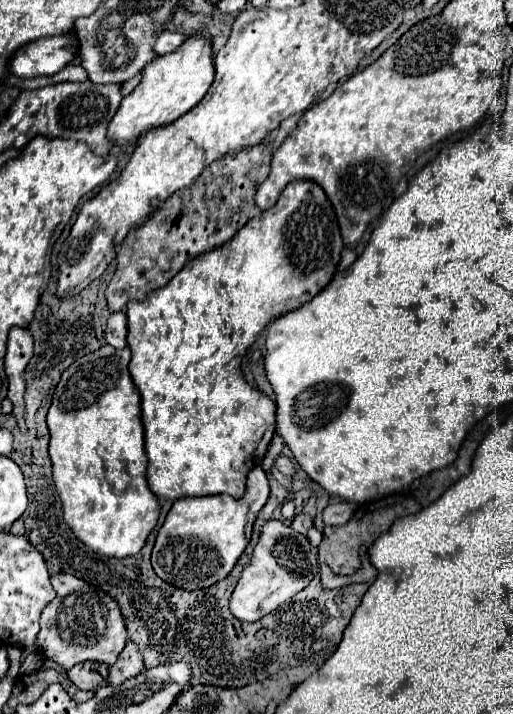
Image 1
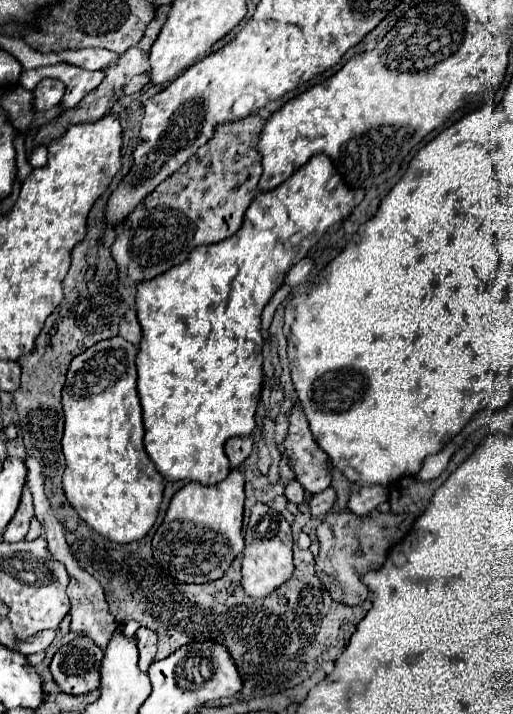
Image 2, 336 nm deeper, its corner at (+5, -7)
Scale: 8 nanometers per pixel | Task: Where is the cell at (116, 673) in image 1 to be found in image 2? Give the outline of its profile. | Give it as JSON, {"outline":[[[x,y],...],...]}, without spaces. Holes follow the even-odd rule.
{"outline":[[[141,627],[135,637],[137,637],[137,647],[139,647],[139,669],[145,673],[157,653],[157,635],[151,629]]]}

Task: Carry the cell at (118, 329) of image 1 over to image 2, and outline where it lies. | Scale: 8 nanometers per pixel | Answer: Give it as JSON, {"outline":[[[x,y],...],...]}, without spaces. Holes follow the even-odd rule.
{"outline":[[[129,309],[125,313],[125,317],[121,319],[121,323],[119,323],[119,335],[123,339],[127,339],[129,343],[139,345],[139,341],[141,341],[141,325],[137,321],[137,311],[135,309]]]}

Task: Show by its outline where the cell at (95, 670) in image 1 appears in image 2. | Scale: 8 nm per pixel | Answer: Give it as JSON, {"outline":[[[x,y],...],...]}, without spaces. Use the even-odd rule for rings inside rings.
{"outline":[[[77,637],[63,645],[53,661],[51,673],[63,693],[83,695],[99,689],[99,667],[103,651],[87,637]]]}

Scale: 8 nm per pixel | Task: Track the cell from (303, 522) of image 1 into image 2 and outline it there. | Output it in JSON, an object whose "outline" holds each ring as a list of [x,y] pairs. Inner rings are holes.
{"outline":[[[331,487],[325,489],[325,491],[321,491],[321,493],[317,493],[317,495],[313,495],[313,499],[309,503],[311,515],[313,517],[323,517],[325,513],[331,511],[335,499],[337,499],[337,495],[335,495],[335,489],[331,489]]]}

